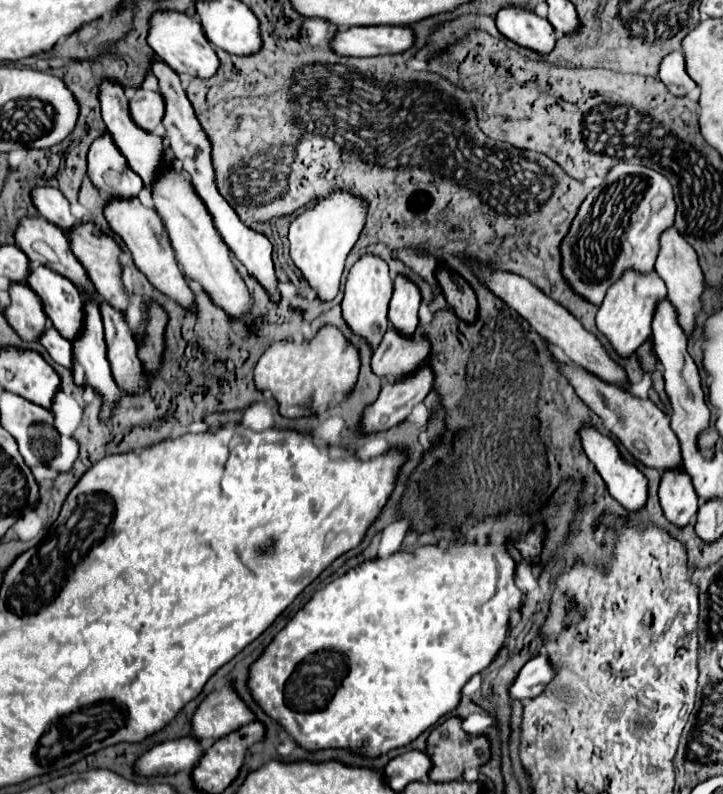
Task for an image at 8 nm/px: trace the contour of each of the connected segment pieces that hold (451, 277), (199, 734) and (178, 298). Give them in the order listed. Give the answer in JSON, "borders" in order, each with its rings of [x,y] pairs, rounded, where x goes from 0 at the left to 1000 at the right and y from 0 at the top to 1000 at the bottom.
{"borders":[[[[618,338],[604,340],[604,353],[613,363],[613,373],[618,375],[621,388],[646,408],[654,408],[663,401],[660,390],[660,375],[651,360],[635,350],[632,345],[624,345]]],[[[308,864],[284,877],[284,882],[272,889],[264,902],[264,927],[281,932],[303,932],[336,912],[350,909],[353,902],[342,889],[331,882],[331,877],[320,869],[320,864]]],[[[165,247],[151,249],[148,259],[142,262],[142,270],[145,270],[154,290],[178,312],[178,317],[184,322],[184,332],[195,340],[195,345],[201,345],[201,350],[209,355],[209,360],[217,363],[231,375],[237,375],[239,380],[245,380],[253,390],[270,395],[272,393],[272,388],[270,388],[270,370],[261,363],[250,338],[245,335],[239,310],[237,310],[237,305],[234,305],[234,300],[228,295],[228,285],[223,280],[220,270],[212,262],[198,259],[192,254],[192,249],[165,249]]]]}

